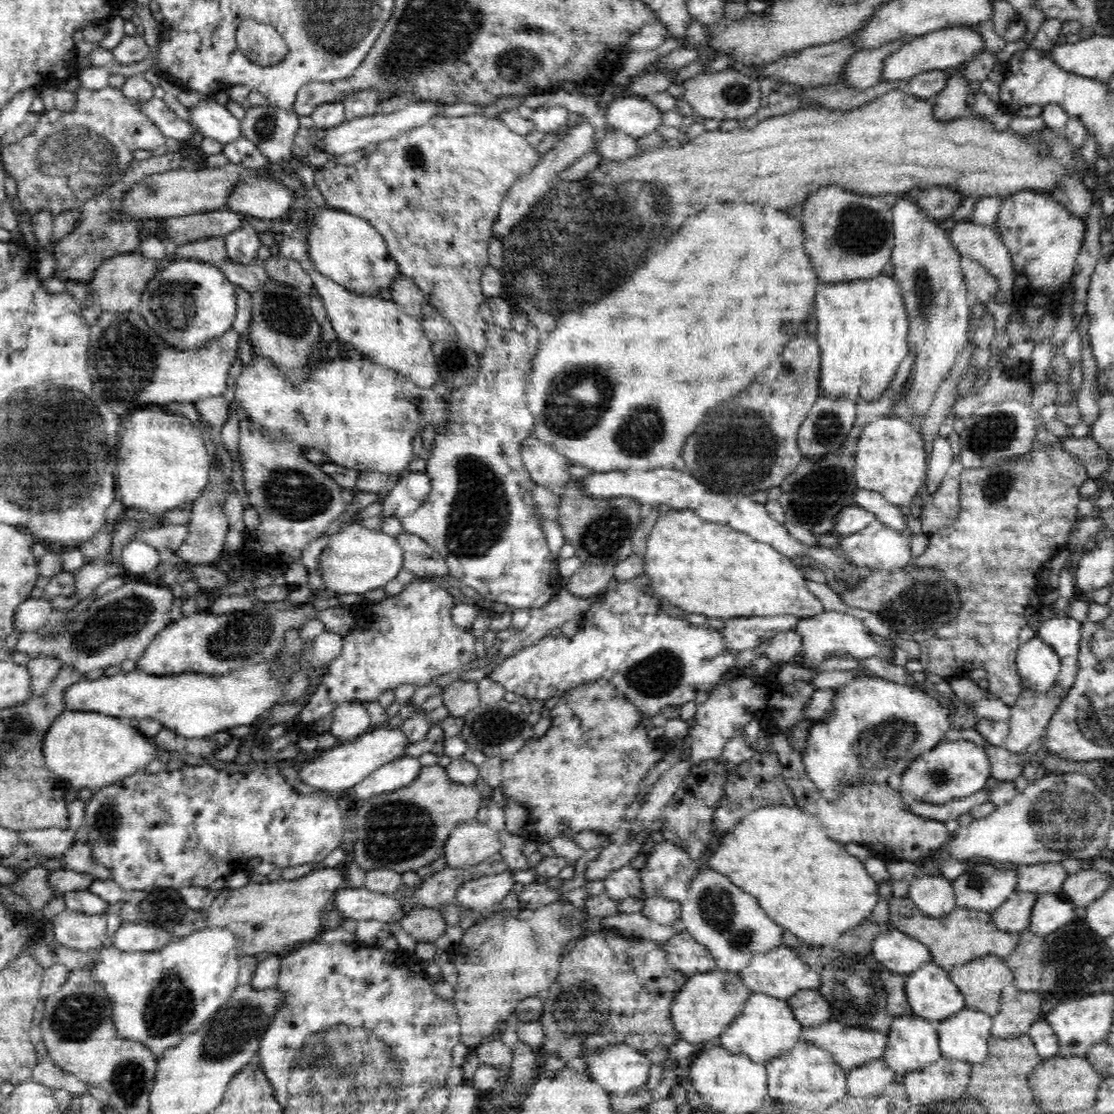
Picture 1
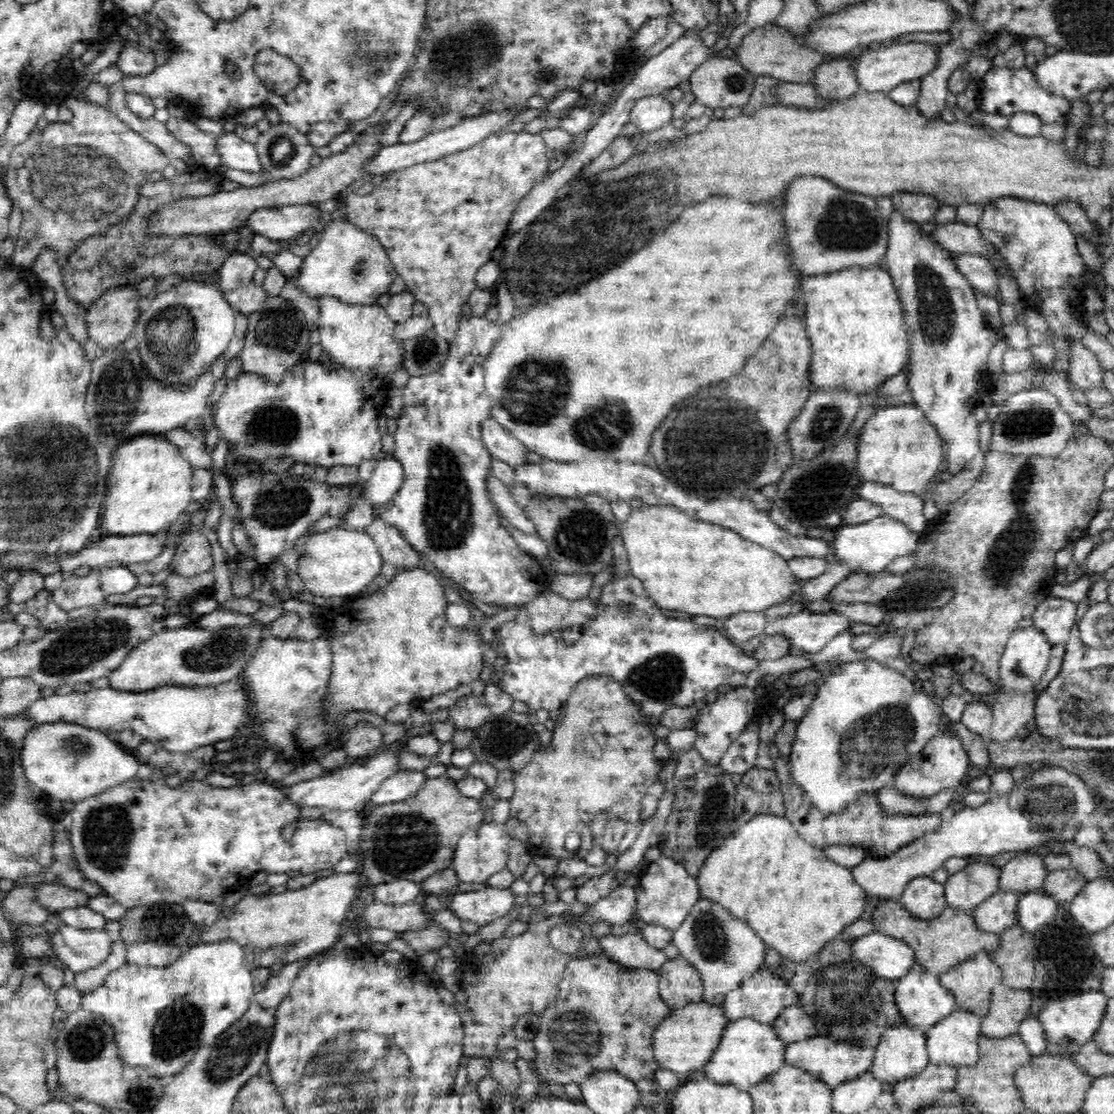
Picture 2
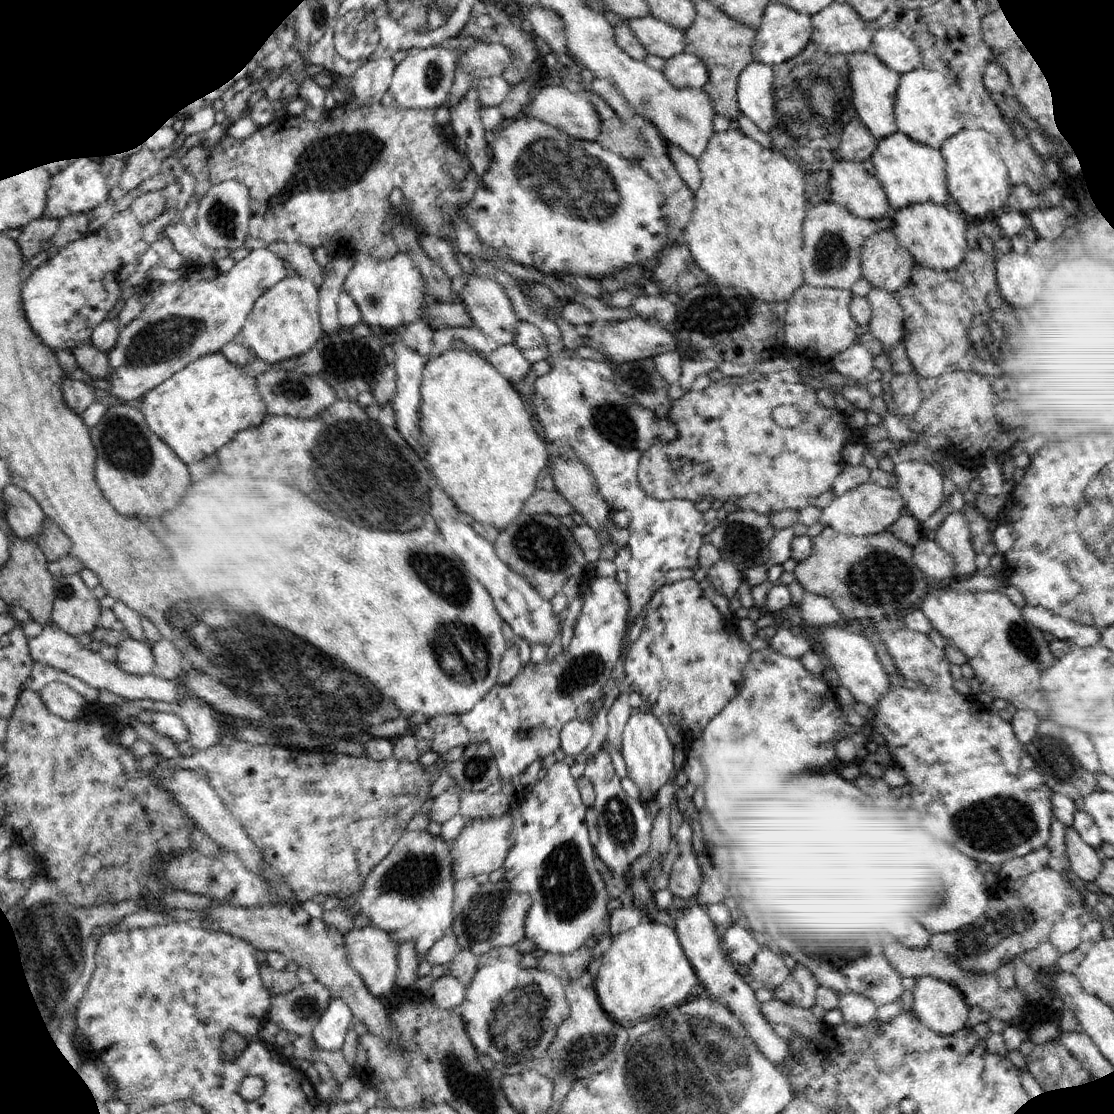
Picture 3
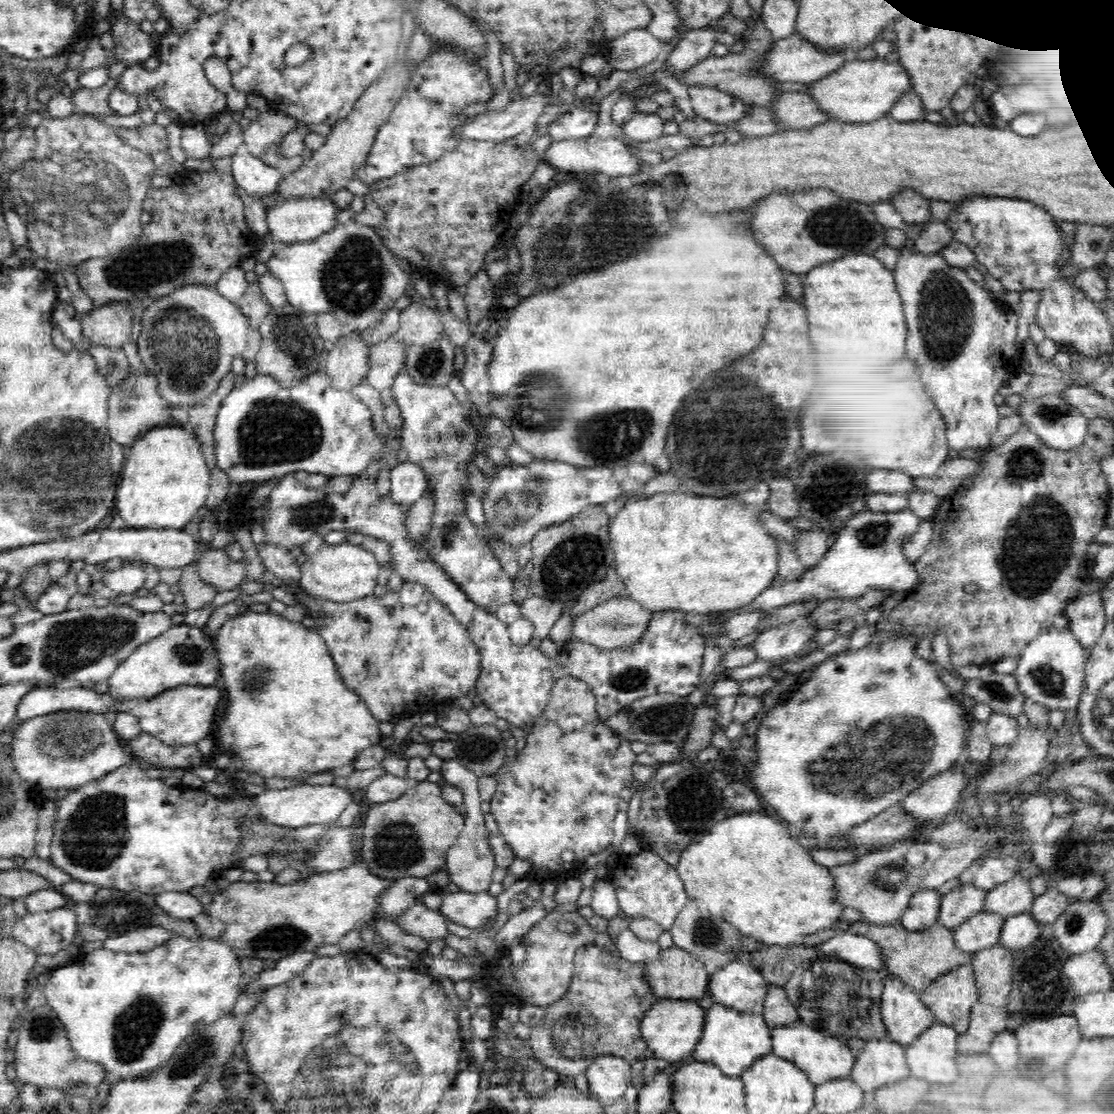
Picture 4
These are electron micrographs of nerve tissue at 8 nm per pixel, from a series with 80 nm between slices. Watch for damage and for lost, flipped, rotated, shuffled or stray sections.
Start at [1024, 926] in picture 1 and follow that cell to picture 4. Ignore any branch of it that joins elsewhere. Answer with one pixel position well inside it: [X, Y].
[983, 931]

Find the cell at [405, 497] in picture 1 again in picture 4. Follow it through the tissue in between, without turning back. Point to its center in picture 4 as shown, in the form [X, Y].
[408, 483]

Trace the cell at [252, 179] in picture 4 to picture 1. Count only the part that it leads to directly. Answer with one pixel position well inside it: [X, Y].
[212, 119]

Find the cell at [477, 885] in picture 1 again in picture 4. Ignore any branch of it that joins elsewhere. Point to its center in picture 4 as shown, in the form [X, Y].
[471, 911]

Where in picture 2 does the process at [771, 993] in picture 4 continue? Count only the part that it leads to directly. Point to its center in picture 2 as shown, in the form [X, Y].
[794, 1024]

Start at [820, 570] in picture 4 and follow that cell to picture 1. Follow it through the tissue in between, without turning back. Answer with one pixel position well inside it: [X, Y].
[880, 548]

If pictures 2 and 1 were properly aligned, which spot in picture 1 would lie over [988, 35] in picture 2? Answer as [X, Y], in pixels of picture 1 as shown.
[1018, 24]

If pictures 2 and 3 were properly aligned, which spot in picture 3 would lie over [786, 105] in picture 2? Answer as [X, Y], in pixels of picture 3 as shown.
[54, 537]

